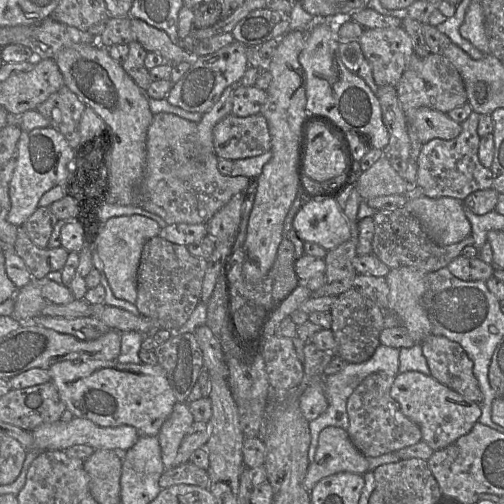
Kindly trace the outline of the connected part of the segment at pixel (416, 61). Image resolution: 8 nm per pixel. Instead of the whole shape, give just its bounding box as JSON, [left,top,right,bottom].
[396,53,467,119]

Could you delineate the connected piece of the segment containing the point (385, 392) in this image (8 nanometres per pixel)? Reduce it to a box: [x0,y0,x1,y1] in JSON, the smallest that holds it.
[347,372,422,457]

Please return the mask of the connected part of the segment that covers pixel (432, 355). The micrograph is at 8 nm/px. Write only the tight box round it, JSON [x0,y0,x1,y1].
[421,335,483,403]

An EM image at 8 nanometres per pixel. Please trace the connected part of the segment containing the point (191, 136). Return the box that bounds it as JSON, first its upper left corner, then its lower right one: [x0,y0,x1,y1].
[130,113,250,224]

